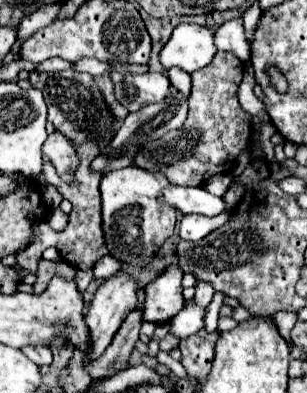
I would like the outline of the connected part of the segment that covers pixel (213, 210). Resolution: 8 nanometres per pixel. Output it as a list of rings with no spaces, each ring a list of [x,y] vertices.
[[[173,185],[169,189],[165,189],[159,197],[163,203],[169,203],[173,207],[177,207],[181,213],[189,215],[189,213],[201,213],[201,215],[217,215],[223,213],[227,209],[227,203],[223,197],[213,195],[209,191],[205,191],[203,187],[181,187],[181,185]]]

